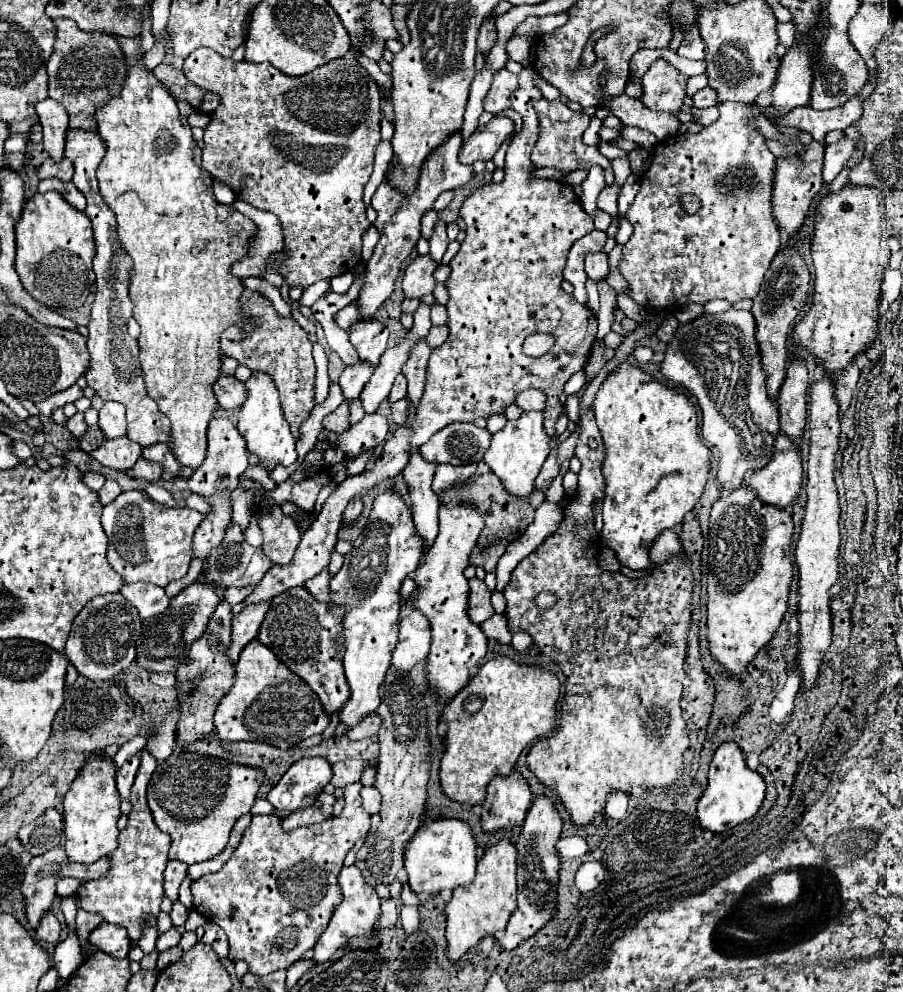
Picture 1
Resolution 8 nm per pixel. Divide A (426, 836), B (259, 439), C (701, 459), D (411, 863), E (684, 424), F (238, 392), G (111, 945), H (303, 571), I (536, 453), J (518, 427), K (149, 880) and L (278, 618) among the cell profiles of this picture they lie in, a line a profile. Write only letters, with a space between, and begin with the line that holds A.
A D
B
C E
F
G
H
I J
K
L

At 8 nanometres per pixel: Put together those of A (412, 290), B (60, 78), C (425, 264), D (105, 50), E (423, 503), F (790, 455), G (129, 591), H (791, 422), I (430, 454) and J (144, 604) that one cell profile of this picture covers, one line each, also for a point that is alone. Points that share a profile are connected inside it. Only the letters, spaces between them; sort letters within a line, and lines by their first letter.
A C
B D
E
F
G J
H
I

